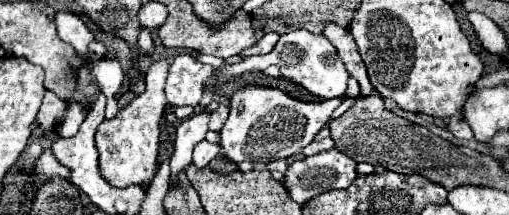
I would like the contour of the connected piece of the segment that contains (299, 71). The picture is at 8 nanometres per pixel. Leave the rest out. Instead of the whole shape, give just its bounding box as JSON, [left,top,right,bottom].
[219,28,349,98]

